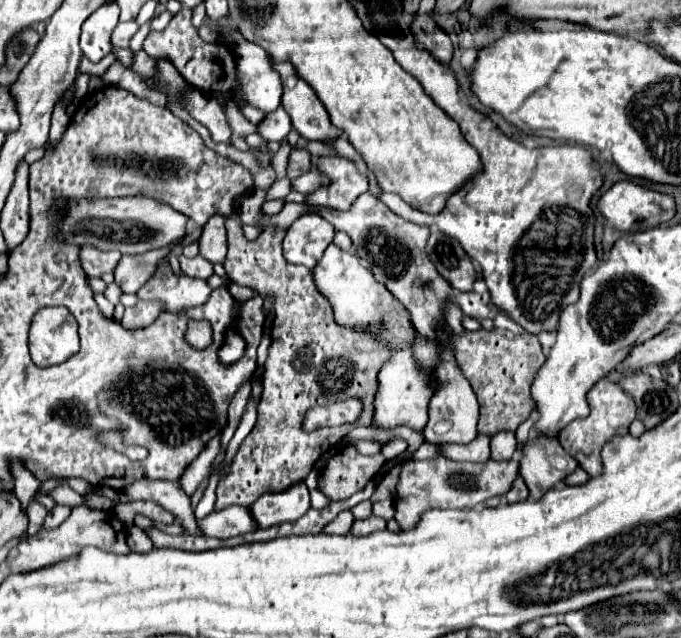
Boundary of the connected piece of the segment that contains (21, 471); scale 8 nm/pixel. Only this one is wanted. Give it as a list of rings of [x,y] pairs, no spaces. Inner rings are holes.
[[[10,462],[10,472],[12,472],[12,478],[14,478],[14,492],[16,496],[22,500],[22,508],[28,506],[30,498],[36,494],[36,490],[40,490],[40,480],[30,474],[28,468],[24,468],[20,462]]]

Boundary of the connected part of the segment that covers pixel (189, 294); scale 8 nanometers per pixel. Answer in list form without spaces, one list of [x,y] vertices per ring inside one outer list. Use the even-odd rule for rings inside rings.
[[[166,260],[160,262],[156,274],[138,290],[140,300],[160,300],[166,304],[168,312],[180,312],[184,308],[192,308],[204,304],[210,296],[212,288],[206,280],[174,276],[170,264]]]

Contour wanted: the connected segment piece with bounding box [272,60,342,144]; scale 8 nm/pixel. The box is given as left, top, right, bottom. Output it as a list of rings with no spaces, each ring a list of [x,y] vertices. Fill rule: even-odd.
[[[272,60],[272,66],[280,72],[282,80],[286,80],[286,84],[284,84],[284,94],[282,94],[282,106],[284,106],[284,110],[290,114],[292,126],[300,132],[300,136],[306,138],[306,140],[318,140],[318,142],[324,142],[324,144],[332,144],[336,138],[340,138],[340,136],[342,136],[342,130],[338,130],[338,128],[330,122],[330,116],[328,116],[324,104],[318,100],[316,92],[314,92],[302,78],[298,78],[298,76],[292,74],[292,66],[286,64],[286,62],[280,62],[280,64],[278,64],[278,62],[274,62],[274,60]],[[288,80],[294,80],[296,86],[294,86],[294,88],[288,88]]]

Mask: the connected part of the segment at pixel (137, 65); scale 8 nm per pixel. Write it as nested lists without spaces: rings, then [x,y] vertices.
[[[142,50],[132,54],[132,70],[136,70],[140,76],[150,76],[154,72],[154,60],[146,56]]]

